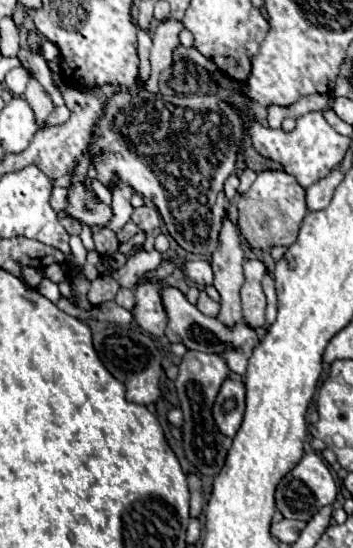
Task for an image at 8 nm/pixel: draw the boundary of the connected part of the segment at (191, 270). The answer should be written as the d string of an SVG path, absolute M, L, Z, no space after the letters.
M200 259L200 261L188 261L188 263L182 263L180 265L186 275L198 285L198 287L204 287L204 285L212 285L212 279L214 279L214 273L212 273L212 267L208 261Z

